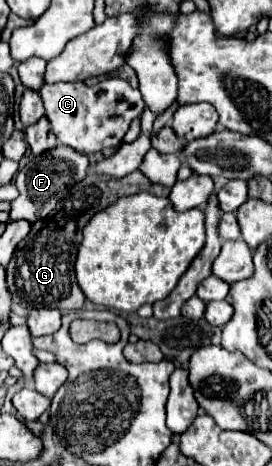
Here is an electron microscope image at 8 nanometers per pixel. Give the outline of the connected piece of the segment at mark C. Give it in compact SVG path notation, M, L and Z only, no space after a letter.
M120 77L104 79L92 87L82 81L42 85L40 95L44 101L46 117L52 125L58 143L68 145L86 155L102 149L120 147L130 123L144 111L140 91L130 87L130 83Z

